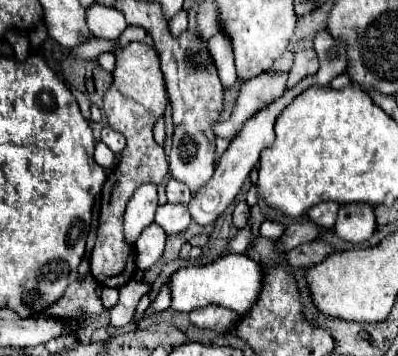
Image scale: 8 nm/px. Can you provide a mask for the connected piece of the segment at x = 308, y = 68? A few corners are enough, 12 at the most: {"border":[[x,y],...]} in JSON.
{"border":[[312,49],[294,53],[288,71],[288,87],[316,73],[318,59]]}

